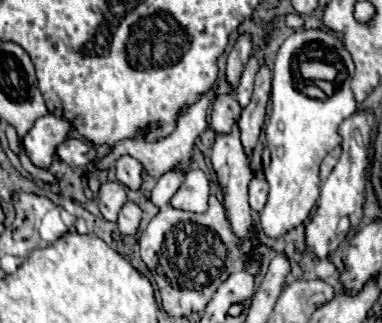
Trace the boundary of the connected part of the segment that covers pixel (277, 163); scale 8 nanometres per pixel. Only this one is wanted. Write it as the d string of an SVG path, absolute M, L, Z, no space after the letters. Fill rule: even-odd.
M310 29L310 31L296 31L292 33L280 47L274 69L272 69L272 113L266 125L268 149L272 153L270 167L266 171L266 181L270 185L268 203L260 213L260 227L266 237L278 239L290 233L292 229L300 227L310 211L314 209L320 197L320 179L318 169L322 159L340 145L338 127L340 123L356 111L356 99L350 89L350 69L354 63L344 49L342 41L326 29ZM322 61L330 63L338 69L334 79L334 93L324 93L314 83L302 77L302 63Z

